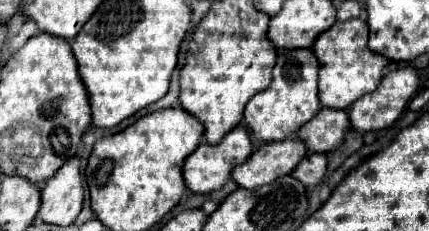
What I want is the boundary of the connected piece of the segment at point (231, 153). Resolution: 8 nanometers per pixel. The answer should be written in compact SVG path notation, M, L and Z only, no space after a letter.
M237 126L233 128L219 144L215 146L209 146L209 144L199 144L195 152L191 152L187 158L185 158L185 164L183 164L183 180L185 180L185 186L191 194L209 194L209 192L215 192L219 188L223 188L223 184L231 178L231 170L239 164L243 164L253 152L253 146L251 146L251 140L249 140L249 132L245 126Z

